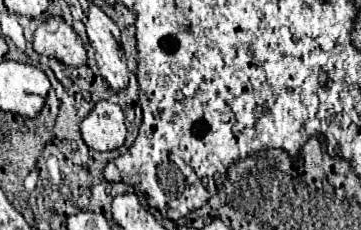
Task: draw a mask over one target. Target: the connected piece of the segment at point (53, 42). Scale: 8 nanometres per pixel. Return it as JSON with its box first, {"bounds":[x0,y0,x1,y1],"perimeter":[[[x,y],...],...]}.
{"bounds":[34,16,86,66],"perimeter":[[[50,16],[34,32],[34,50],[42,56],[56,58],[68,66],[86,62],[86,48],[76,30],[60,16]]]}

